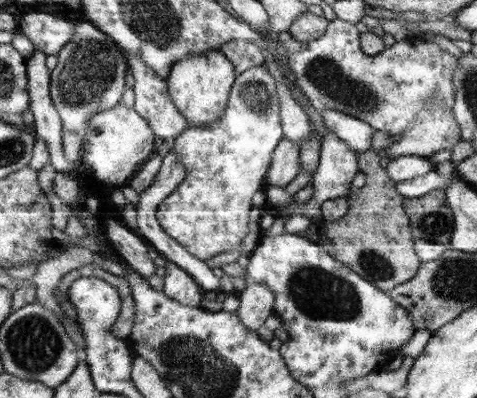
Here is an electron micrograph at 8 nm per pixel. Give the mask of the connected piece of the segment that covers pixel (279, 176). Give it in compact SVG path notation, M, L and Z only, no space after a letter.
M288 138L280 140L273 156L271 166L268 170L268 181L270 186L285 188L292 180L300 174L300 149L297 143Z

